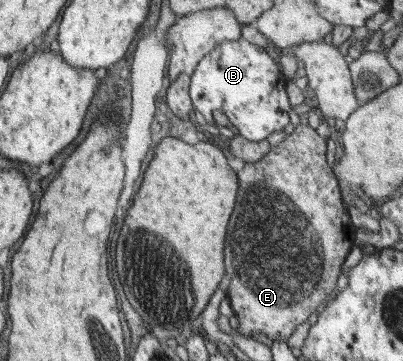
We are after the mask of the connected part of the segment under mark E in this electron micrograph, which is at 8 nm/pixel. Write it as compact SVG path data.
M299 124L295 127L291 135L287 135L285 140L279 144L272 146L270 152L260 159L250 160L245 163L243 169L238 171L239 191L237 193L237 203L235 203L235 211L231 215L229 221L229 229L227 229L227 239L225 239L225 269L231 275L231 283L228 289L227 297L230 299L231 307L234 315L239 318L240 324L237 328L239 335L244 338L251 338L254 332L264 333L267 337L277 340L289 340L293 332L297 329L297 325L307 321L307 317L316 311L317 306L325 302L327 296L336 289L337 279L341 273L341 265L345 261L349 251L355 244L354 233L355 226L349 218L348 208L344 206L342 194L338 179L334 175L334 171L327 163L327 141L321 138L317 133L315 125Z

